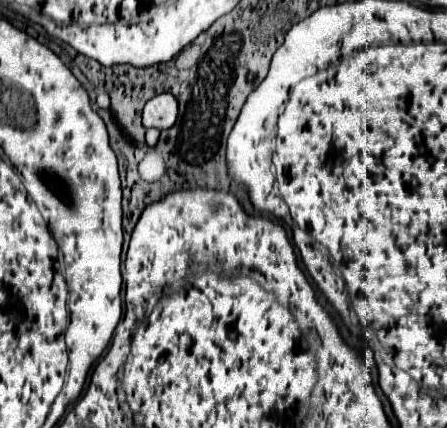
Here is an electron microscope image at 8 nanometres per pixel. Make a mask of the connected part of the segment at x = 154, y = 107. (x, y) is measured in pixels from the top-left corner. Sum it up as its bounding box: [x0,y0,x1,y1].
[143,93,177,129]

